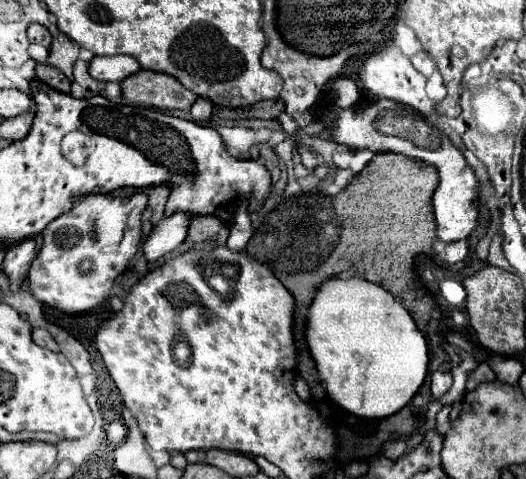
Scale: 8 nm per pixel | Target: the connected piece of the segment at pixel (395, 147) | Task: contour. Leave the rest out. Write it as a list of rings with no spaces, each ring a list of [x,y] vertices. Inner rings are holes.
[[[336,79],[336,105],[342,109],[332,109],[322,115],[326,129],[332,129],[332,141],[346,145],[350,149],[370,149],[374,153],[390,151],[420,159],[434,165],[440,173],[440,185],[434,193],[434,213],[438,225],[438,237],[444,243],[454,243],[468,239],[478,223],[478,179],[472,167],[466,163],[464,155],[452,145],[452,141],[434,125],[426,123],[414,109],[400,105],[390,99],[378,99],[364,109],[352,107],[360,99],[360,89],[352,79]]]

